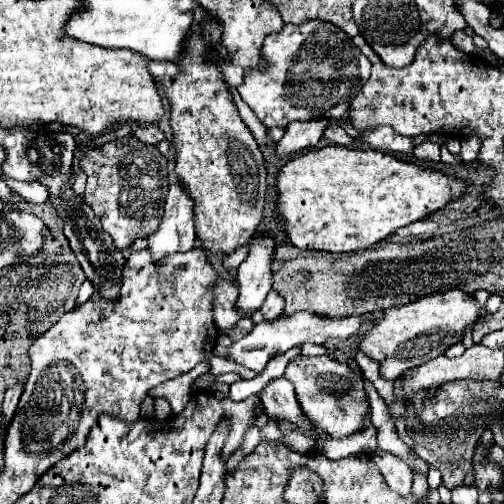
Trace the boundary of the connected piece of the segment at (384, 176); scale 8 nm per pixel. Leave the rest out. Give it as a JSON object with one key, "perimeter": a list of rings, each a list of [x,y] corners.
{"perimeter":[[[328,145],[318,151],[302,153],[290,159],[278,173],[278,213],[284,215],[284,231],[290,237],[290,243],[300,249],[318,249],[330,253],[350,253],[362,251],[370,245],[390,237],[396,229],[416,223],[430,213],[442,209],[450,201],[460,199],[470,181],[446,175],[436,169],[426,169],[418,163],[400,161],[398,157],[376,151],[376,149],[346,149],[338,145]]]}

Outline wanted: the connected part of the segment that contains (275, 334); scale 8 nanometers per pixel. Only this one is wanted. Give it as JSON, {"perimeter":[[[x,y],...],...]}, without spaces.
{"perimeter":[[[376,309],[372,313],[366,313],[366,315],[354,315],[354,317],[342,317],[342,319],[330,319],[330,317],[316,317],[314,313],[310,311],[296,311],[292,313],[288,319],[282,319],[282,321],[276,321],[276,323],[258,323],[246,337],[242,337],[240,341],[232,343],[230,347],[230,359],[236,361],[236,363],[242,363],[244,367],[248,369],[254,369],[256,373],[260,373],[268,359],[276,353],[286,353],[290,347],[298,345],[298,343],[318,343],[318,345],[324,345],[328,339],[348,339],[352,333],[358,333],[358,327],[366,321],[374,323],[382,317],[382,311]]]}

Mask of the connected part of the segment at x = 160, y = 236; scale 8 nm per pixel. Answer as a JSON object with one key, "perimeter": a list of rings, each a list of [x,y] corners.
{"perimeter":[[[178,179],[170,183],[162,223],[158,231],[148,237],[148,247],[152,251],[154,261],[160,261],[162,257],[176,251],[192,249],[196,239],[192,207],[194,203],[184,191],[184,185]]]}

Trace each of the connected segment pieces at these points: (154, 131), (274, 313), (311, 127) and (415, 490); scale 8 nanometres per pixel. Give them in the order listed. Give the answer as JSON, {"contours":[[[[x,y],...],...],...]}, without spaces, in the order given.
{"contours":[[[[142,125],[132,129],[132,133],[142,141],[142,143],[150,143],[150,145],[158,145],[160,141],[164,141],[164,133],[156,127],[156,125]]],[[[272,289],[272,291],[268,293],[264,305],[262,305],[264,319],[274,319],[274,317],[278,317],[282,311],[284,311],[284,297],[280,297],[280,295]]],[[[318,119],[318,121],[310,121],[310,123],[308,121],[306,123],[300,123],[300,121],[290,123],[286,127],[286,135],[276,145],[276,155],[280,159],[284,159],[298,151],[314,149],[326,127],[328,127],[326,119]]],[[[414,471],[414,483],[412,483],[412,495],[418,499],[424,499],[428,495],[428,483],[426,483],[426,475]]]]}

